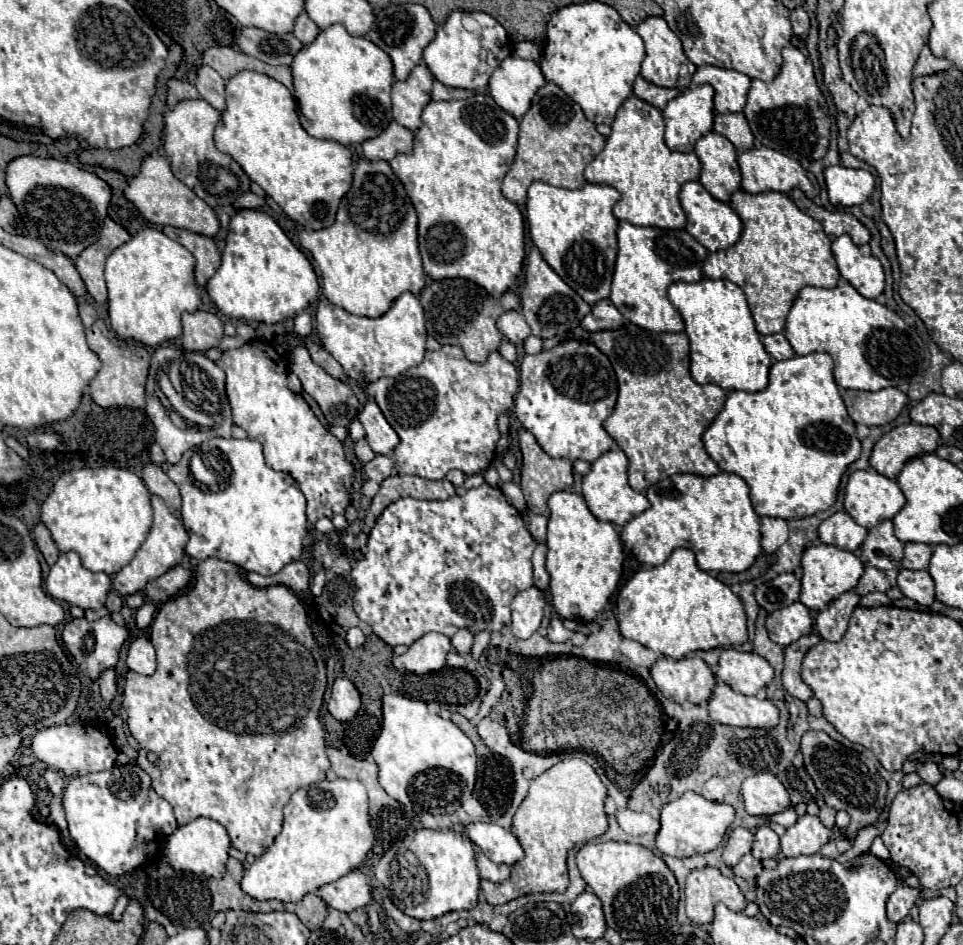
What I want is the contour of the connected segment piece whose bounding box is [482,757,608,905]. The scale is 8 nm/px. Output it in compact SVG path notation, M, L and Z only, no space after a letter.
M562 759L548 771L538 775L530 783L530 791L520 803L514 819L512 833L524 849L524 859L512 865L512 877L504 883L482 883L482 893L490 905L504 905L516 897L528 893L550 893L566 891L568 871L566 855L580 843L600 837L608 829L604 813L606 787L596 771L582 759Z

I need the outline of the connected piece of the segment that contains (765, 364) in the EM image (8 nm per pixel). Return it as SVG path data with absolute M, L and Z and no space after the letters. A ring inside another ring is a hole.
M700 279L696 283L676 281L668 287L670 303L680 311L684 319L684 331L690 339L690 375L696 383L714 383L724 391L762 391L768 385L770 355L766 353L758 331L754 329L754 319L746 303L744 291L728 279Z

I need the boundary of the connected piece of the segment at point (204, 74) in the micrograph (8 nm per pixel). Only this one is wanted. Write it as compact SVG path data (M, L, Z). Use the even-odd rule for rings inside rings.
M202 65L198 69L198 77L194 81L194 87L198 89L200 97L206 99L214 109L224 109L224 79L208 65Z

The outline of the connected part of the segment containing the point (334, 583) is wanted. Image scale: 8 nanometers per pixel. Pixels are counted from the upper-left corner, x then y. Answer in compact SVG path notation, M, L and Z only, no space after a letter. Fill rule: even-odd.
M316 543L314 557L326 569L324 593L316 597L314 603L324 607L342 629L360 627L366 635L372 635L372 627L360 621L352 609L352 585L350 585L348 559L344 555L334 555L326 543Z

